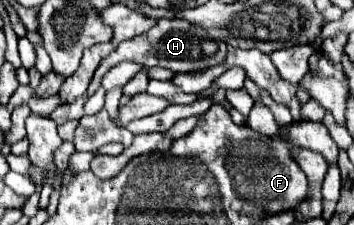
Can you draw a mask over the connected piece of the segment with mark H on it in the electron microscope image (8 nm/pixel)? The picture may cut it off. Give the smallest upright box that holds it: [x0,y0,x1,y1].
[88,19,228,95]

